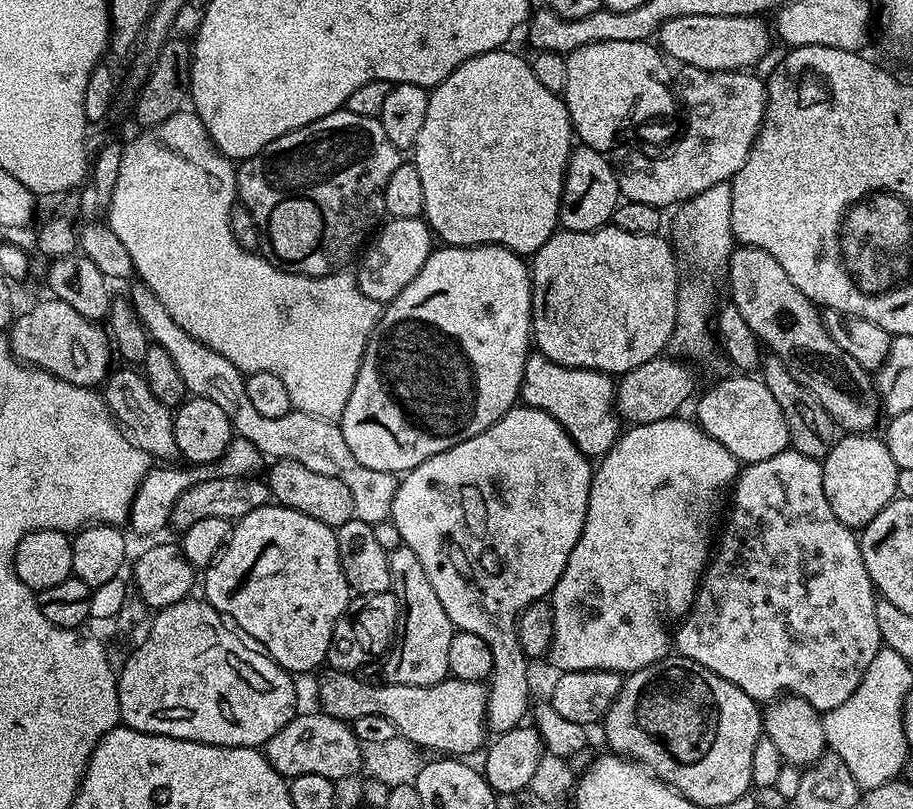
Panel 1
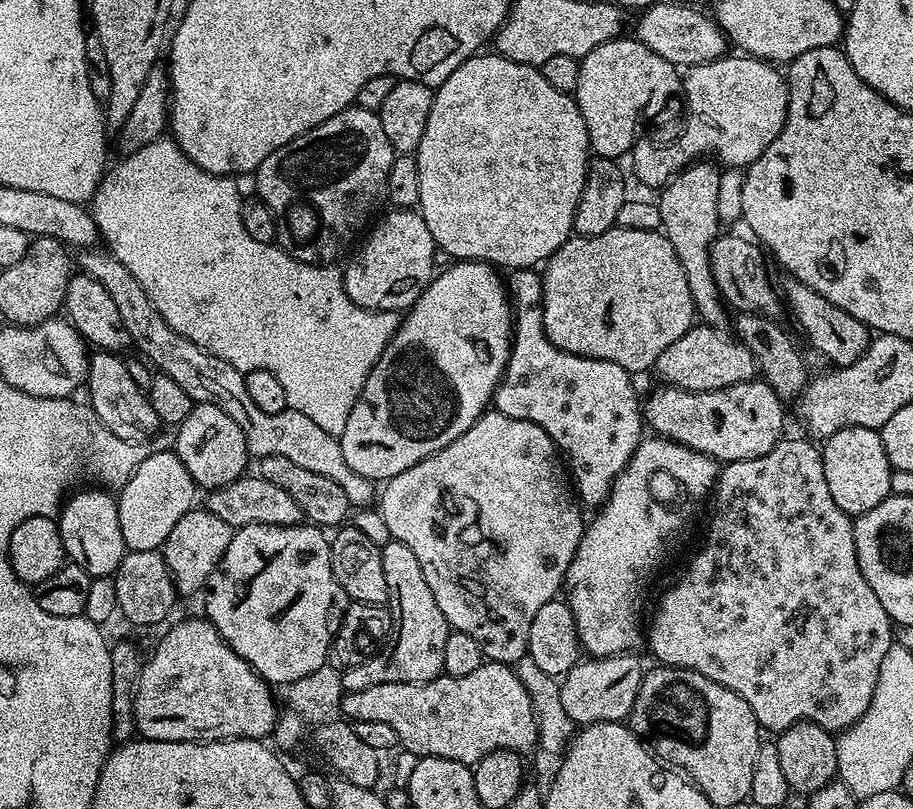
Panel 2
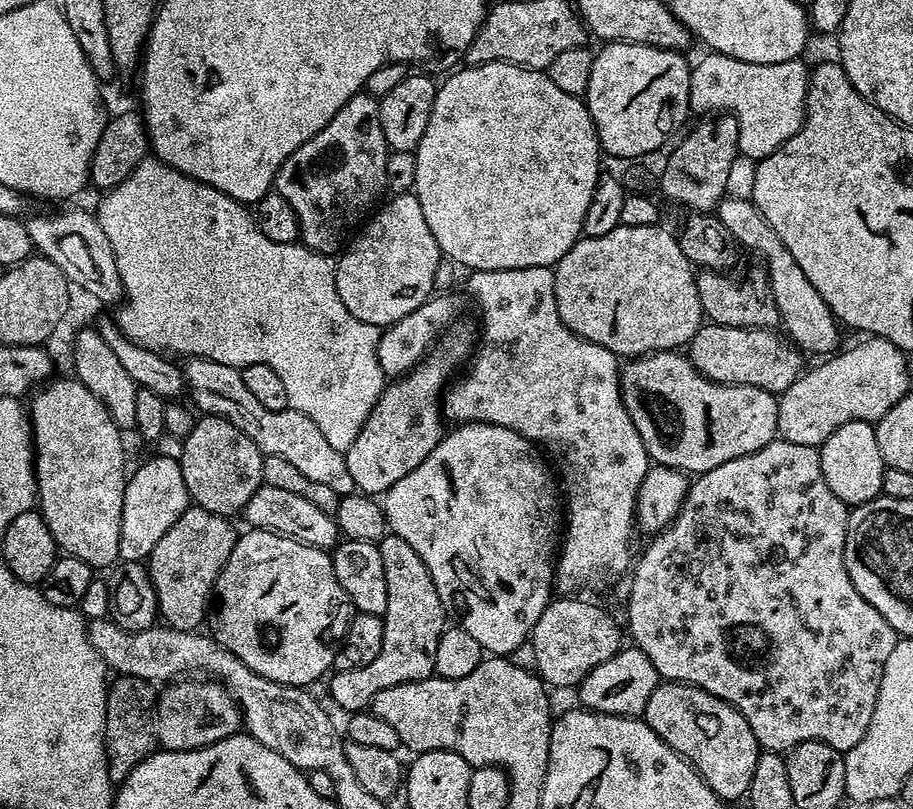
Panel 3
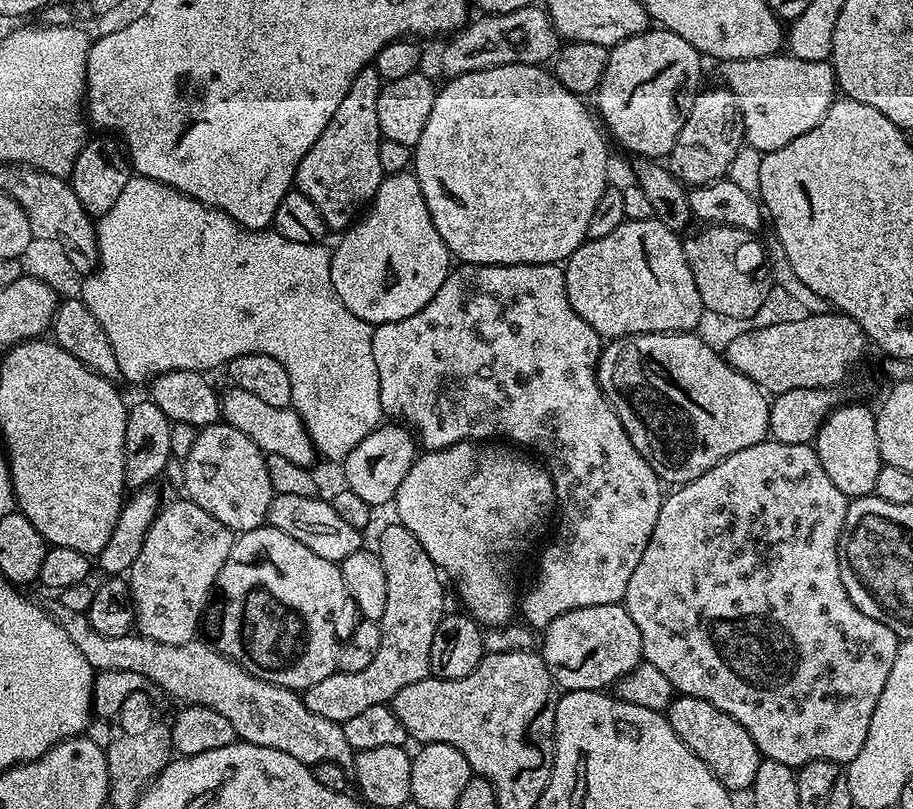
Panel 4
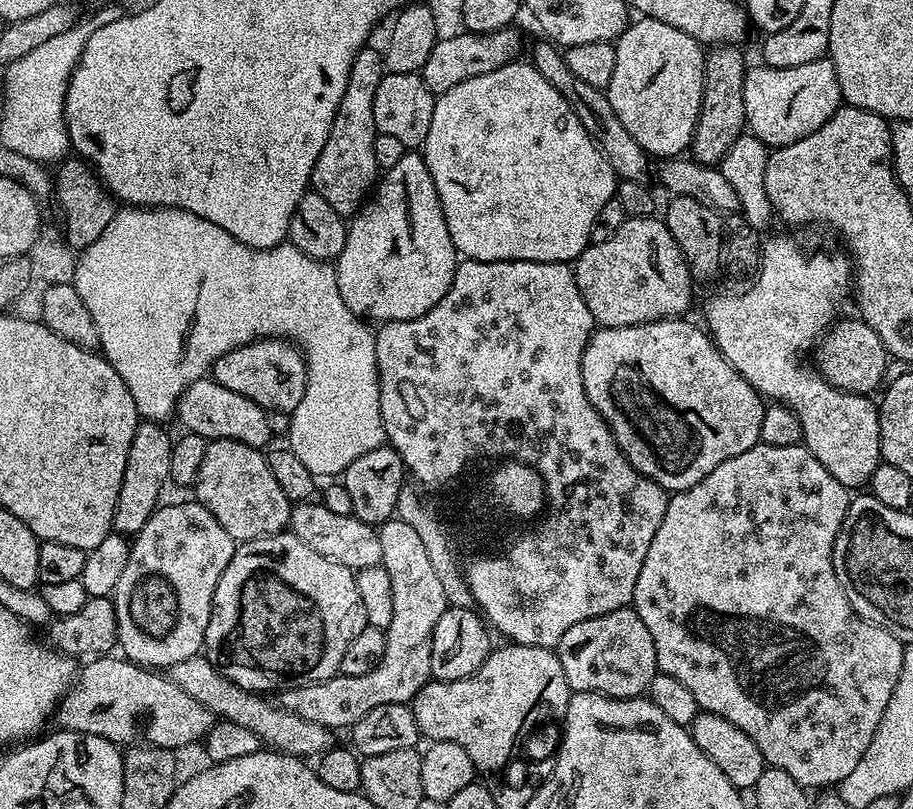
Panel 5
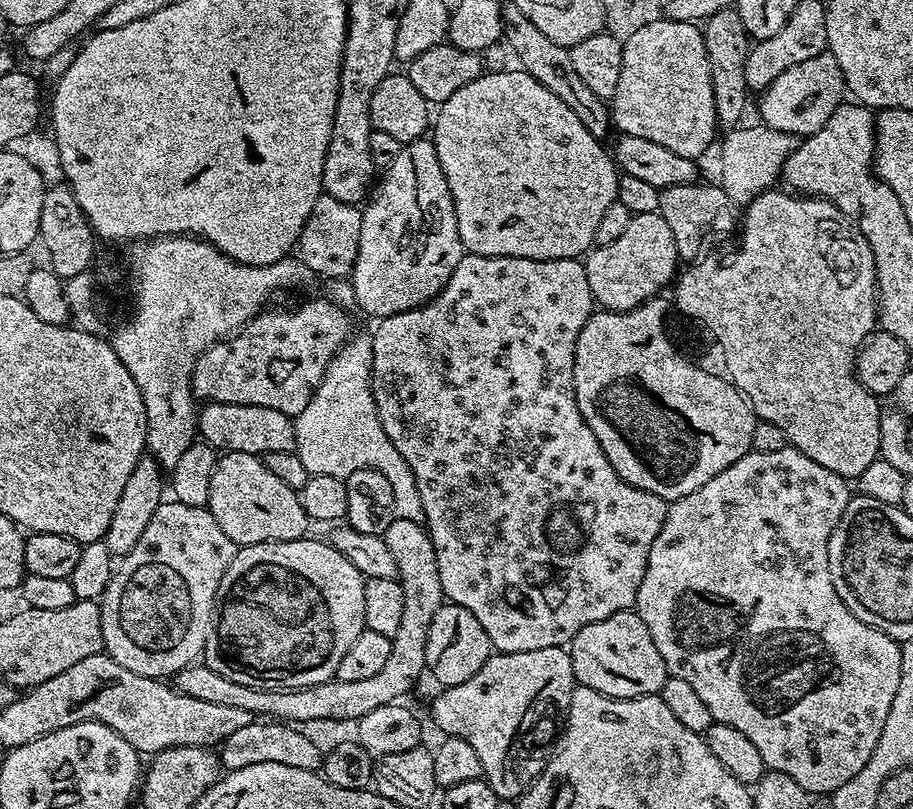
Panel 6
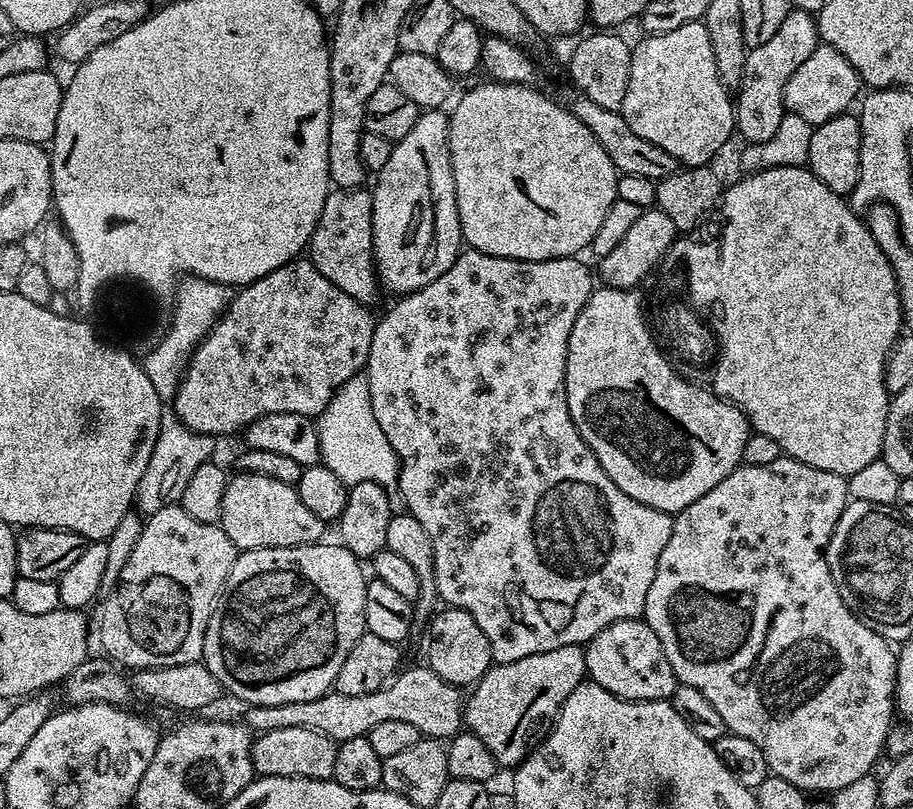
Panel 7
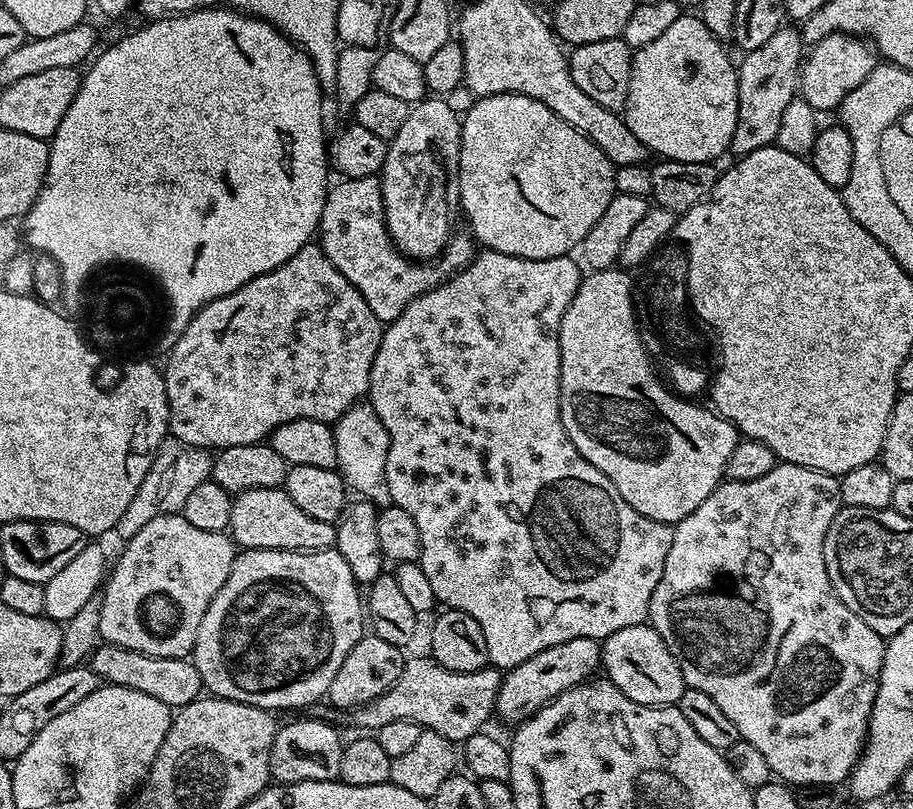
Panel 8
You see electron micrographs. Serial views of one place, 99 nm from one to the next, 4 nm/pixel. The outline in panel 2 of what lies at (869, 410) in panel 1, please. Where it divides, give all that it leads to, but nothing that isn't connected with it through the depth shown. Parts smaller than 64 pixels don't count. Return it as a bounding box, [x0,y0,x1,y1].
[710,234,782,317]

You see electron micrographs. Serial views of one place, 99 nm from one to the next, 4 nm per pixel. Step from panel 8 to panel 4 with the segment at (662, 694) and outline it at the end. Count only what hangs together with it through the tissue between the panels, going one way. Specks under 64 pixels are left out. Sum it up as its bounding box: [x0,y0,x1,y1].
[538,603,644,690]

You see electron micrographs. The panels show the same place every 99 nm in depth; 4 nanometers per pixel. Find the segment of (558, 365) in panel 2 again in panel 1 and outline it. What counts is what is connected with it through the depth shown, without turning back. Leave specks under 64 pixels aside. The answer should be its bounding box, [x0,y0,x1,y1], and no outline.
[520,354,622,458]

